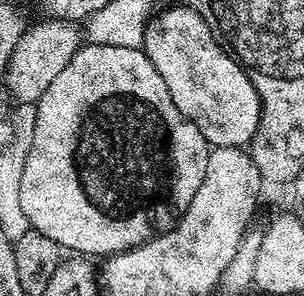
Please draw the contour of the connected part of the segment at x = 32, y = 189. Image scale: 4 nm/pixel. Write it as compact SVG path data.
M81 44L80 50L66 63L66 68L54 78L54 83L46 87L39 101L35 102L36 122L32 125L32 142L26 145L26 156L23 158L22 183L18 187L18 203L26 211L29 226L42 235L54 239L61 250L71 251L76 255L87 255L92 259L111 257L113 253L124 253L139 245L145 245L158 233L165 233L179 221L180 216L190 207L190 199L198 195L198 187L206 176L206 163L210 146L198 127L178 111L170 97L166 83L155 70L154 63L147 57L143 48L110 47L109 45Z

